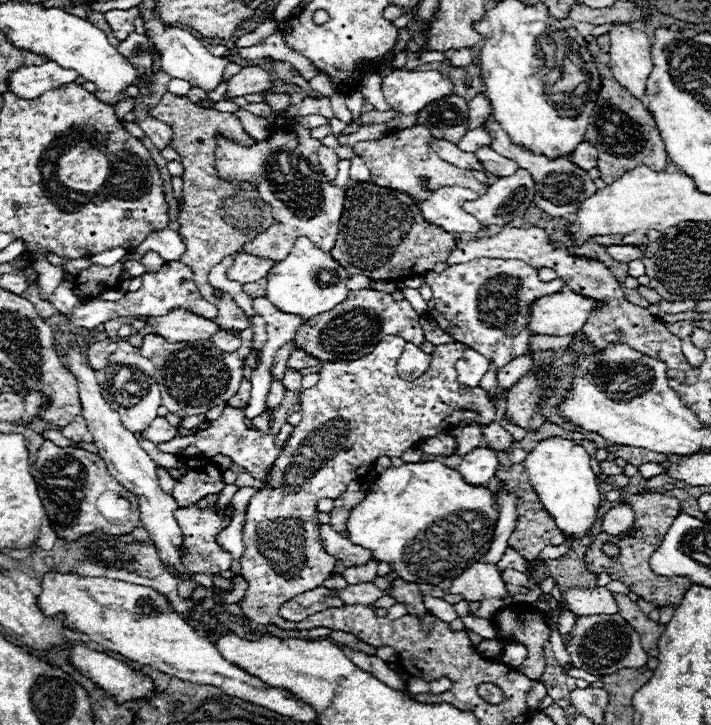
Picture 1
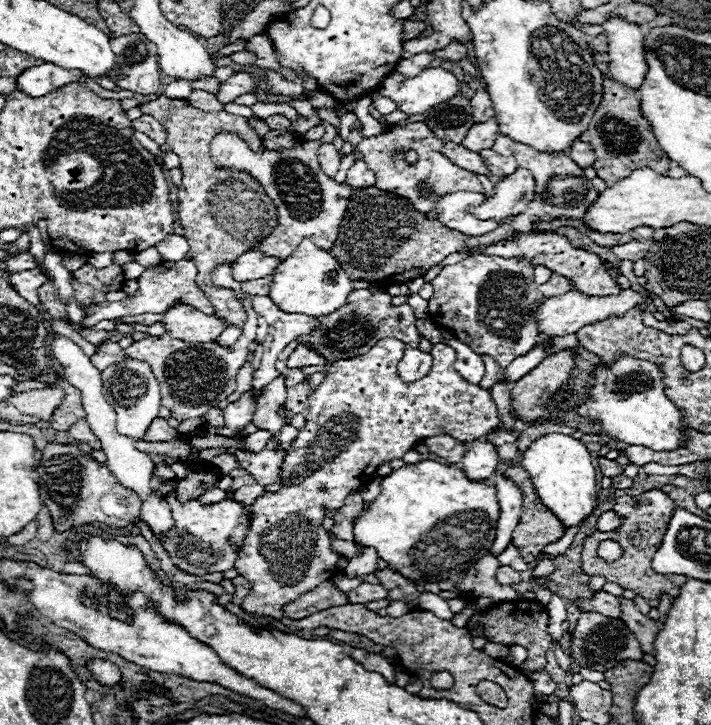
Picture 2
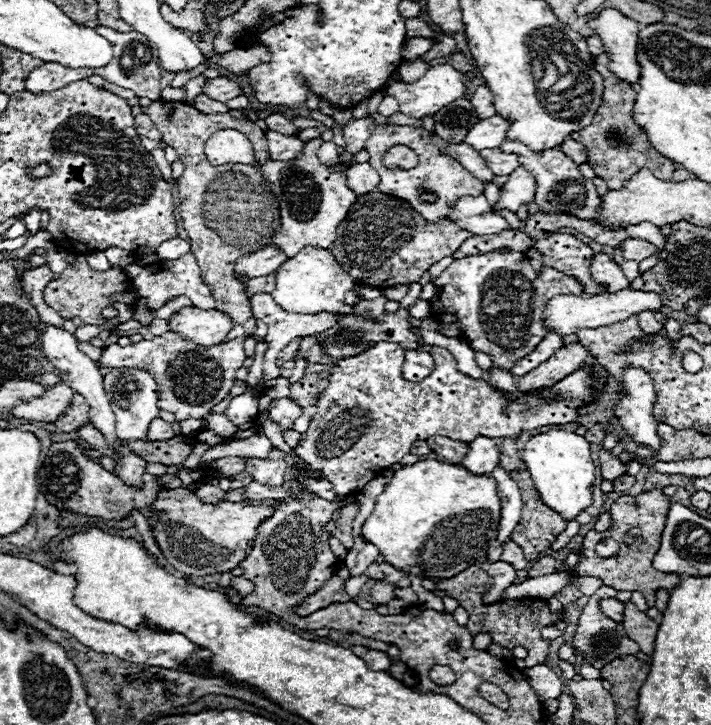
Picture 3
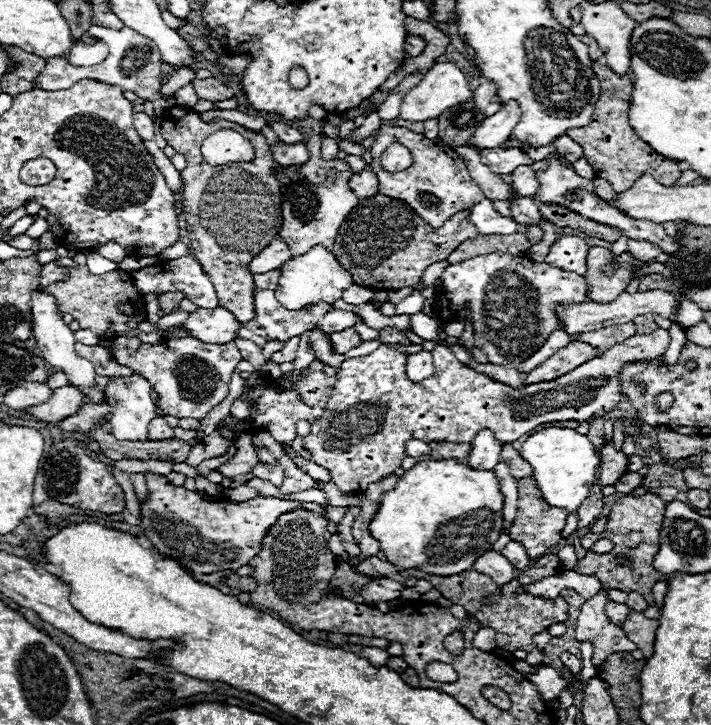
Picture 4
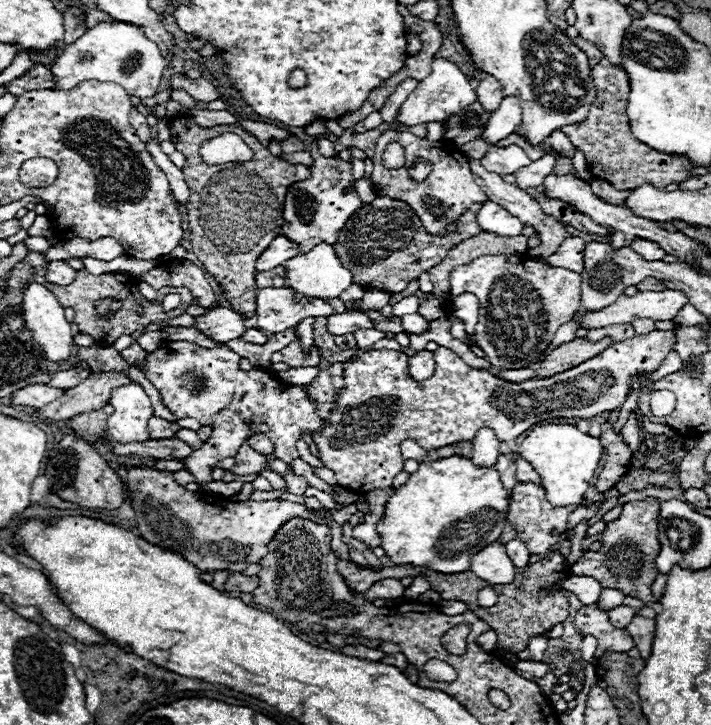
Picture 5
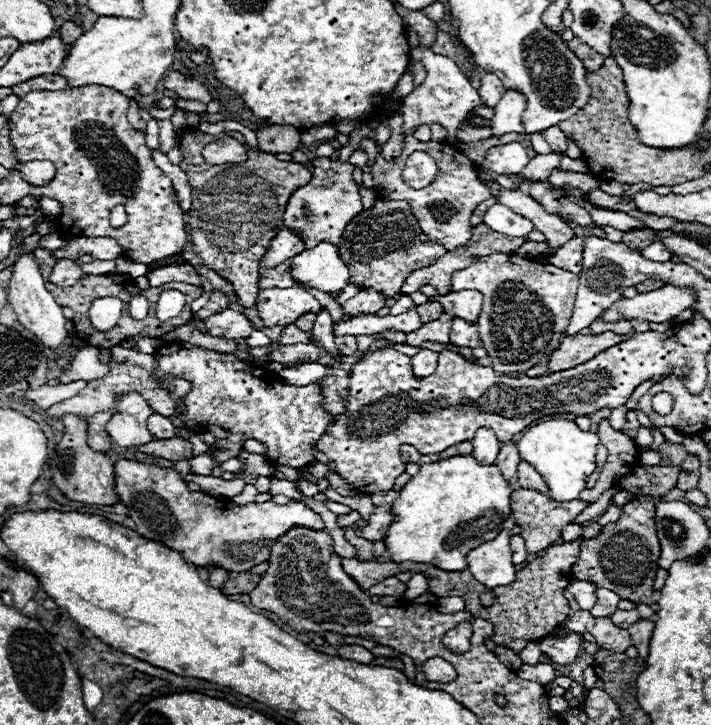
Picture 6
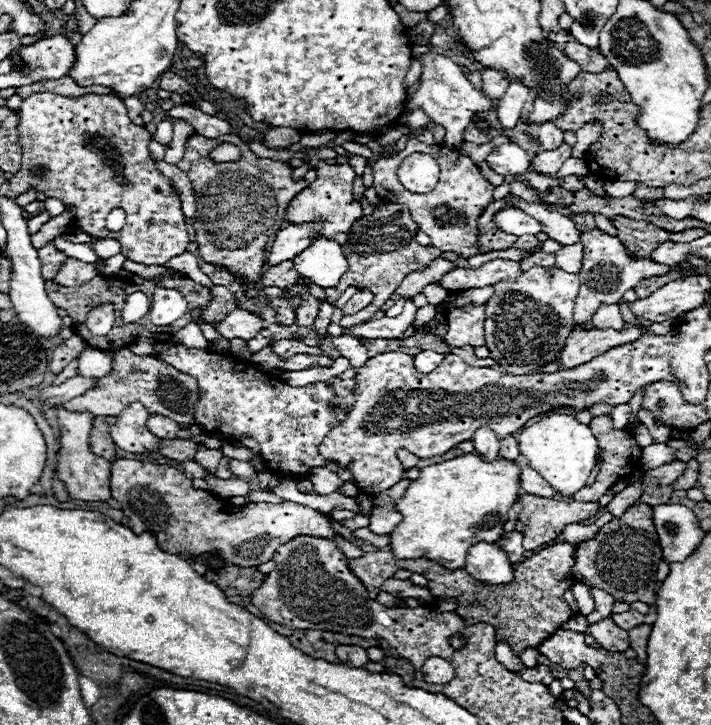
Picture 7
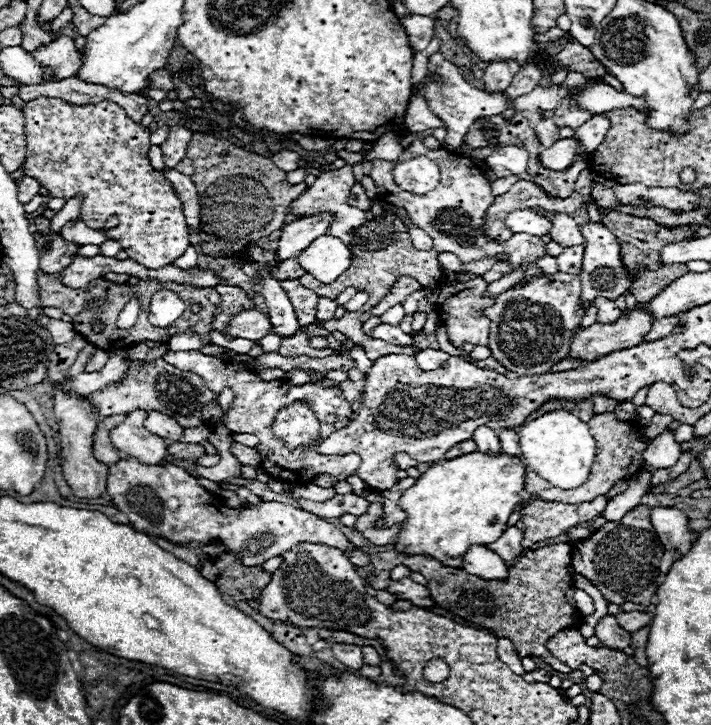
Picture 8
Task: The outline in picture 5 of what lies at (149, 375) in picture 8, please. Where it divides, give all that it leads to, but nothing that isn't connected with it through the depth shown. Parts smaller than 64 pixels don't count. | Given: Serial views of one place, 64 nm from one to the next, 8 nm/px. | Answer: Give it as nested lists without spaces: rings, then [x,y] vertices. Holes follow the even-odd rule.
[[[132,342],[132,346],[130,346],[130,348],[126,348],[126,350],[122,350],[122,352],[120,352],[120,356],[122,356],[130,366],[134,366],[134,362],[136,362],[136,360],[144,360],[144,350],[140,348],[140,344],[138,344],[138,342]],[[116,372],[94,374],[88,380],[80,382],[78,386],[66,390],[60,398],[50,402],[48,406],[40,408],[38,414],[42,418],[56,422],[56,420],[68,420],[72,416],[90,410],[98,410],[100,406],[108,404],[112,388],[124,386],[124,382],[130,382],[130,378],[126,378],[124,374],[116,374]]]

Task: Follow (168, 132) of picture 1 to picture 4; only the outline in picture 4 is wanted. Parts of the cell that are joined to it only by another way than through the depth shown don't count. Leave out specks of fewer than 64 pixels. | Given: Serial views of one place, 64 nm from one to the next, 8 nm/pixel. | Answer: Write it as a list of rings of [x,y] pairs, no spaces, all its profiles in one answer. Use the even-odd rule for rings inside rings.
[[[144,112],[135,113],[133,116],[133,128],[140,134],[140,138],[154,138],[154,122]]]

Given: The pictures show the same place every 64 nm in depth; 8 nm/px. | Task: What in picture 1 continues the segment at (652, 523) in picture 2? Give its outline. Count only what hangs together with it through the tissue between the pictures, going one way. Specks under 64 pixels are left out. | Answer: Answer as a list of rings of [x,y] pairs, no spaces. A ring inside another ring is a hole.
[[[646,492],[646,494],[634,494],[634,496],[626,496],[622,502],[628,502],[634,510],[634,518],[636,518],[636,532],[634,534],[628,534],[628,536],[610,536],[610,534],[598,534],[594,538],[594,542],[588,546],[588,552],[586,552],[586,568],[592,572],[592,574],[610,574],[612,580],[620,580],[624,582],[630,592],[638,594],[640,598],[652,602],[652,604],[658,604],[658,606],[678,606],[684,598],[684,592],[692,586],[692,582],[684,576],[672,576],[672,578],[666,578],[666,576],[656,576],[652,570],[650,570],[650,556],[652,556],[652,550],[656,550],[656,546],[662,542],[664,534],[668,532],[668,528],[672,526],[674,518],[682,512],[680,508],[680,502],[674,498],[674,496],[664,496],[664,494],[656,494],[656,492]],[[610,542],[610,544],[616,544],[620,548],[620,554],[616,558],[608,558],[604,552],[602,552],[602,546]]]

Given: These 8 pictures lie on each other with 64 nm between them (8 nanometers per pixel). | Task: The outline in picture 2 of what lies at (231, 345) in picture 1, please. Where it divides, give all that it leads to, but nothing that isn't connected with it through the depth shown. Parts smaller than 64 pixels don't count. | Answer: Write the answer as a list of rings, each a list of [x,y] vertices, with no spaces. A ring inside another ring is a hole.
[[[229,326],[217,337],[216,342],[222,347],[230,347],[236,342],[241,333],[241,328]]]

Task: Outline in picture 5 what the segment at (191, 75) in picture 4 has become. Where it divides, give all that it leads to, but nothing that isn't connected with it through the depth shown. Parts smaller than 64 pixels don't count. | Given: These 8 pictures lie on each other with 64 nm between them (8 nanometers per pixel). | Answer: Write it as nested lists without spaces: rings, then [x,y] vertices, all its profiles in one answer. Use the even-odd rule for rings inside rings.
[[[167,87],[166,89],[159,91],[156,94],[156,96],[153,96],[152,98],[141,99],[141,102],[145,106],[154,107],[162,102],[166,102],[166,101],[170,100],[171,91],[172,91],[172,88]]]

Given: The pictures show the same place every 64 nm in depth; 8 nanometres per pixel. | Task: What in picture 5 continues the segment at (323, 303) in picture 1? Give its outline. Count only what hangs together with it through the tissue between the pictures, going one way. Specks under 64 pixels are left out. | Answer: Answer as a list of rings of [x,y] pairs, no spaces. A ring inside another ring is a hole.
[[[322,244],[322,246],[314,246],[310,252],[306,254],[298,254],[296,258],[290,258],[288,262],[284,262],[286,266],[286,282],[288,288],[294,290],[294,298],[338,298],[350,284],[352,284],[352,274],[350,270],[346,270],[340,260],[336,258],[336,252],[330,244]],[[359,329],[355,332],[355,338],[357,340],[358,351],[351,358],[352,360],[358,360],[360,356],[368,351],[368,348],[378,340],[385,337],[385,333],[376,329]]]

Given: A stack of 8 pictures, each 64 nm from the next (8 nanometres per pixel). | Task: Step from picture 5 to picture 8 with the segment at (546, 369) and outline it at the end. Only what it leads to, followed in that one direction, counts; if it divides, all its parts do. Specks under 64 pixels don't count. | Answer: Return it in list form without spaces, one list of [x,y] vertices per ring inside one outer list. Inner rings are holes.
[[[632,310],[630,316],[620,316],[620,320],[614,324],[592,324],[572,336],[568,358],[594,360],[610,354],[612,350],[636,346],[644,340],[650,328],[652,318],[644,310]]]

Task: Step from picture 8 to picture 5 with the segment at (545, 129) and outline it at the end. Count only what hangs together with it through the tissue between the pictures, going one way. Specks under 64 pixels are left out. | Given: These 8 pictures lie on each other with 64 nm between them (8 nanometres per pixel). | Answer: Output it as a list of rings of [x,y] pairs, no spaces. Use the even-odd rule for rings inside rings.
[[[560,130],[552,132],[548,140],[550,140],[552,148],[554,148],[556,152],[560,152],[562,156],[566,156],[566,158],[572,158],[572,156],[574,156],[574,152],[576,152],[576,146],[574,146],[574,144],[570,142],[570,138],[568,138],[566,134],[562,134]]]

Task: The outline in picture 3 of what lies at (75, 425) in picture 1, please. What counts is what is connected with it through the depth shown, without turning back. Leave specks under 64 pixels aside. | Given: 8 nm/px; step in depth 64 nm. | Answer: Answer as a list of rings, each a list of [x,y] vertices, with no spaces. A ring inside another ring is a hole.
[[[86,424],[86,426],[82,426],[82,428],[78,428],[76,430],[76,434],[80,436],[80,438],[84,438],[94,450],[106,450],[106,442],[104,442],[104,436],[92,426],[92,424]]]

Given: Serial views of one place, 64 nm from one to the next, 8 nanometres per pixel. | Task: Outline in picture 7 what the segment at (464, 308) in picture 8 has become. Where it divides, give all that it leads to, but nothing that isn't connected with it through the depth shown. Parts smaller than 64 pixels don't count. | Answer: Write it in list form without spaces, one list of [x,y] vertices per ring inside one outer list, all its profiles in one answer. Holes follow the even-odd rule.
[[[474,306],[466,310],[446,310],[446,320],[448,320],[448,334],[446,342],[450,346],[484,346],[484,330],[480,330],[484,322],[484,306]]]

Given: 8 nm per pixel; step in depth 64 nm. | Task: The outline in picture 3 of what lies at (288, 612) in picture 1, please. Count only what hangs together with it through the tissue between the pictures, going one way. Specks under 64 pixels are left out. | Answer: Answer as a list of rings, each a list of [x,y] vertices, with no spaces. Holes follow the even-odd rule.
[[[344,564],[338,566],[336,574],[328,582],[324,582],[324,586],[320,590],[316,590],[314,594],[310,594],[300,606],[296,606],[294,612],[298,616],[308,616],[308,614],[312,614],[312,612],[316,612],[320,608],[326,608],[328,604],[350,600],[350,596],[344,592],[344,582],[348,578],[350,578],[350,574],[348,574],[346,566]]]

